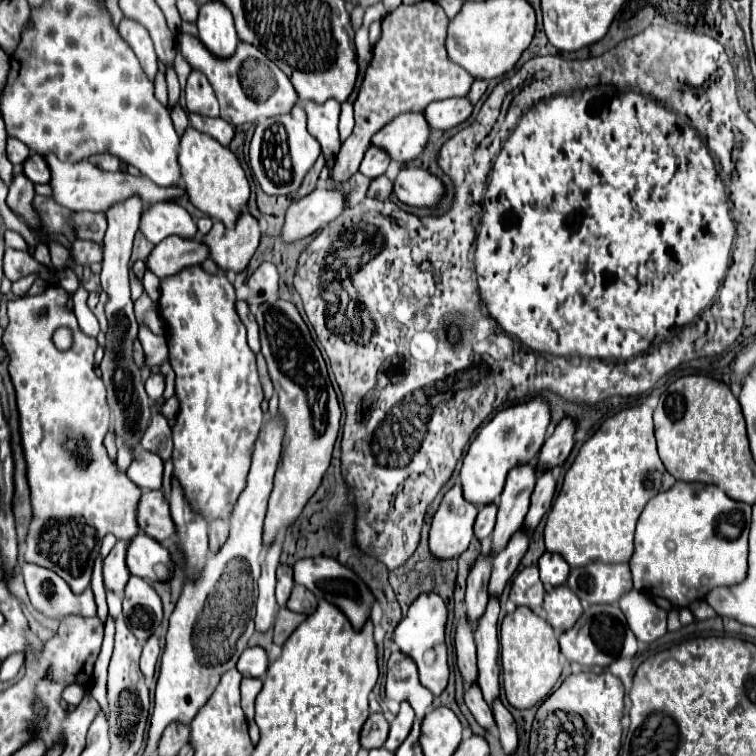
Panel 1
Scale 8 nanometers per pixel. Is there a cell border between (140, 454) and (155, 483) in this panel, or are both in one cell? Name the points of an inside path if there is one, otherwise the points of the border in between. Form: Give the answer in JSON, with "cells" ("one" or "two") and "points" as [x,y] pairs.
{"cells":"one","points":[[154,468]]}

